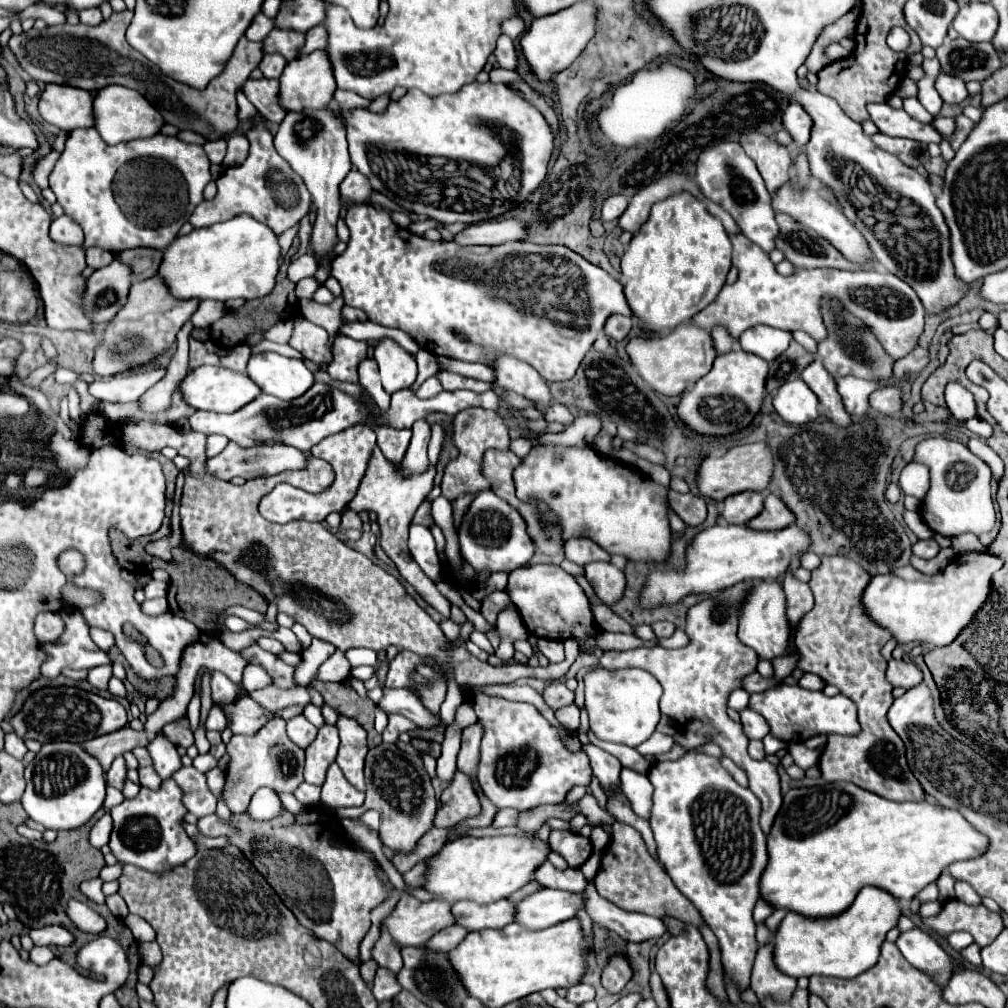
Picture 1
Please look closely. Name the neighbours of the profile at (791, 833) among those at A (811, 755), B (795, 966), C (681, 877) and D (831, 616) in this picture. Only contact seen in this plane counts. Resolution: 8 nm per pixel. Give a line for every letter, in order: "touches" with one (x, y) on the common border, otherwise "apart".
A: apart
B: touches (849, 906)
C: touches (765, 866)
D: touches (874, 792)

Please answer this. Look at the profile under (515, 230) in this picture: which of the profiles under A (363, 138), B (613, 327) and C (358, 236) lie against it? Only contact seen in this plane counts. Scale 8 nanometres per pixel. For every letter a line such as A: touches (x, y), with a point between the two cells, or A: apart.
A: touches (484, 219)
B: apart
C: touches (485, 244)

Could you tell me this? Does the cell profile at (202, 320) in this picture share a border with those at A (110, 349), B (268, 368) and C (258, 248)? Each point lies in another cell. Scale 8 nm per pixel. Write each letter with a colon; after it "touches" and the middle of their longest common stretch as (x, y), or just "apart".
A: touches (194, 311)
B: apart
C: touches (212, 299)

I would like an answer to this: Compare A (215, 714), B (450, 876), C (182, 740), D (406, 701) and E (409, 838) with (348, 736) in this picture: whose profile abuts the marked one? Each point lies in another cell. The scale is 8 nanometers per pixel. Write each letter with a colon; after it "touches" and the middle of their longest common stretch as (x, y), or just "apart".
A: apart
B: apart
C: apart
D: apart
E: touches (363, 770)

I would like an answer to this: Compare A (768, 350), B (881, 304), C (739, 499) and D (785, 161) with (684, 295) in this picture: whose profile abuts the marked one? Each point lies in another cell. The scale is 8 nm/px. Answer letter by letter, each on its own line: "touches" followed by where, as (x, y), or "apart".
A: apart
B: touches (709, 304)
C: apart
D: apart

